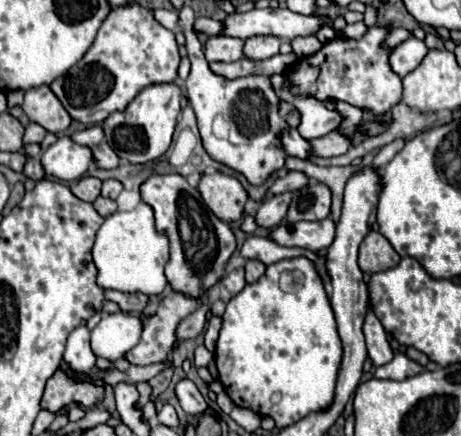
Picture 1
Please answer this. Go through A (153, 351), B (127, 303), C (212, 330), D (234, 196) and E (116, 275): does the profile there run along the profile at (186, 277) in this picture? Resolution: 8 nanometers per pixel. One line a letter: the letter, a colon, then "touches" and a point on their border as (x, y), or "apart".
A: touches (187, 295)
B: apart
C: apart
D: touches (210, 208)
E: touches (164, 235)

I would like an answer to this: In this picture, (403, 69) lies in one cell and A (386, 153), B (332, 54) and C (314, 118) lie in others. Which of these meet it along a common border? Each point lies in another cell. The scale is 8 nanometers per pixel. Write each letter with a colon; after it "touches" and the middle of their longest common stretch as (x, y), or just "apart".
A: apart
B: touches (390, 66)
C: apart

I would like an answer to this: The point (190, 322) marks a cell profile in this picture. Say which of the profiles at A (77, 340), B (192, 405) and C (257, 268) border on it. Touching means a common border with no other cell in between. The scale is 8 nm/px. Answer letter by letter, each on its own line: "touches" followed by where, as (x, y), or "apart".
A: apart
B: apart
C: apart

